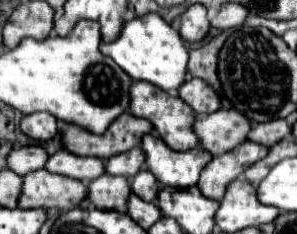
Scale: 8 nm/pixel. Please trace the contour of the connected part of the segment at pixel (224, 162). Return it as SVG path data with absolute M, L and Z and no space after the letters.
M245 140L237 148L221 154L221 156L215 156L201 172L201 178L197 184L201 194L211 200L221 200L225 186L231 180L235 180L245 168L249 168L251 164L261 160L265 154L267 154L265 146Z

